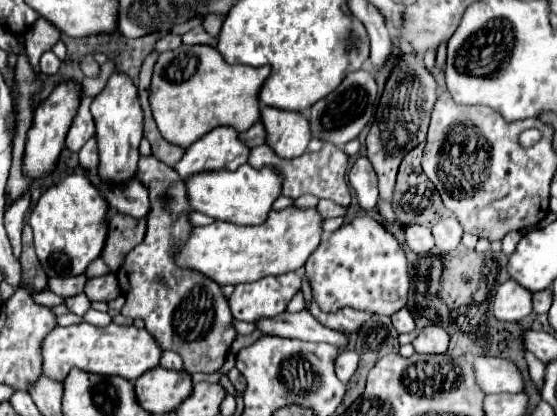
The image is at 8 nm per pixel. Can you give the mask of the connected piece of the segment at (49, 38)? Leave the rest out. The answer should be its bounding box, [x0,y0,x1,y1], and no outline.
[25,19,59,75]

